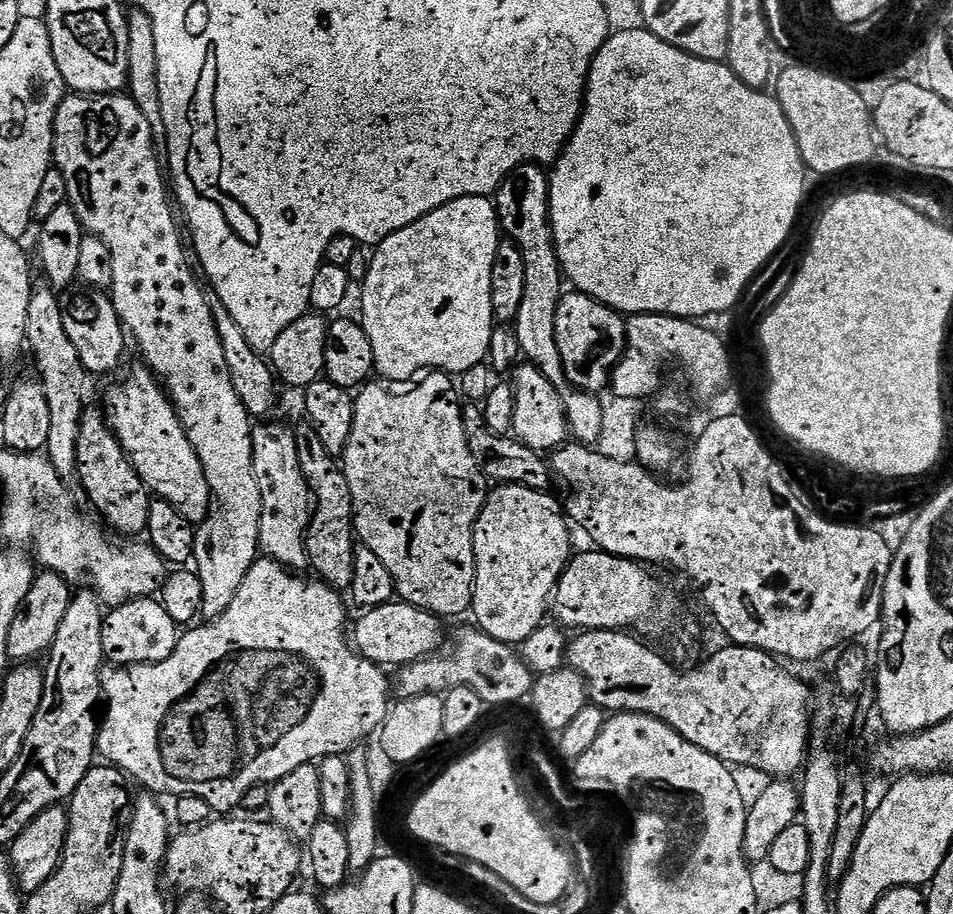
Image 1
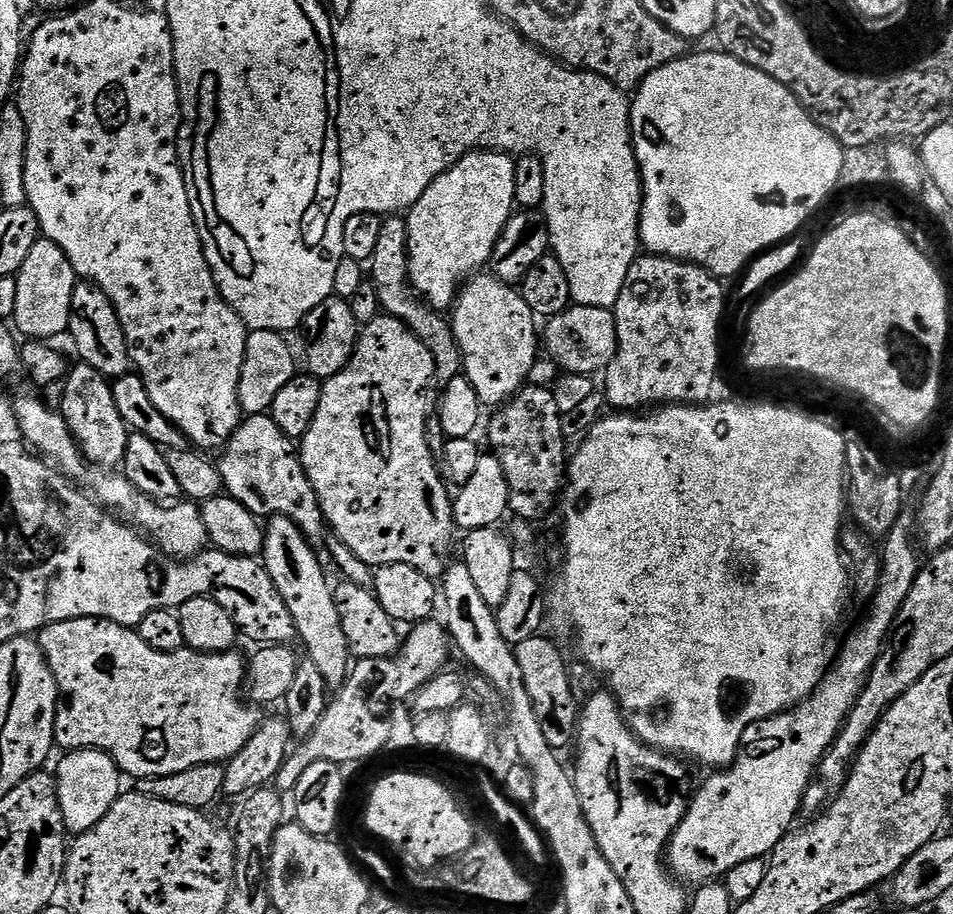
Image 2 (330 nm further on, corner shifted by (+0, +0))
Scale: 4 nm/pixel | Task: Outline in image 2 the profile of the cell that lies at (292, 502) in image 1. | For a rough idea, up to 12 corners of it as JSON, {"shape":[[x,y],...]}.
{"shape":[[274,516],[270,574],[329,689],[354,657],[333,585],[304,531]]}

